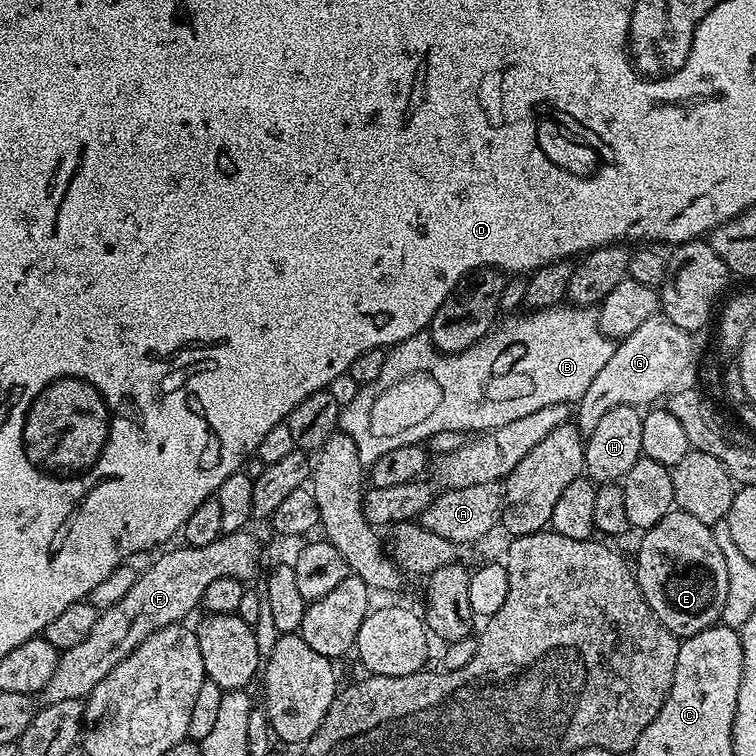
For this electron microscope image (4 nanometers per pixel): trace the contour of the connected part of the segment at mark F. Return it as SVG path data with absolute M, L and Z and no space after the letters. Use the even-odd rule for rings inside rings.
M251 531L225 532L210 546L201 548L169 547L161 551L156 561L145 572L136 577L134 586L126 593L122 602L103 609L94 622L94 630L78 646L70 646L59 653L57 668L53 677L46 682L42 696L47 703L63 700L84 700L92 693L94 686L118 666L154 630L162 630L171 624L187 621L192 611L200 608L202 594L210 582L218 578L251 581L260 564L260 544L251 536Z

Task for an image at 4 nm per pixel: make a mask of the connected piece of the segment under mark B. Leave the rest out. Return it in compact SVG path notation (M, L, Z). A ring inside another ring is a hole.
M561 302L553 305L552 308L528 310L523 314L509 315L507 318L504 318L504 321L502 320L495 325L494 330L490 331L487 336L482 337L476 344L458 353L446 354L440 352L439 349L433 347L432 340L428 334L411 336L400 344L392 345L390 351L384 357L384 365L378 374L378 378L374 378L374 382L357 387L355 389L356 393L352 396L352 401L349 404L345 403L340 409L339 427L352 436L364 466L371 466L375 460L382 458L382 454L386 454L386 450L394 450L394 446L398 446L402 442L427 442L431 435L437 434L437 432L442 430L479 434L490 428L506 426L506 422L515 422L516 419L523 418L526 414L534 414L534 410L542 410L542 406L554 406L555 404L575 405L576 401L582 398L582 394L586 394L586 389L590 386L590 382L594 382L594 377L598 375L598 370L602 370L602 366L606 366L606 362L610 362L610 354L614 344L611 339L604 336L599 328L599 318L595 307L581 308L579 306L569 306L567 303Z

